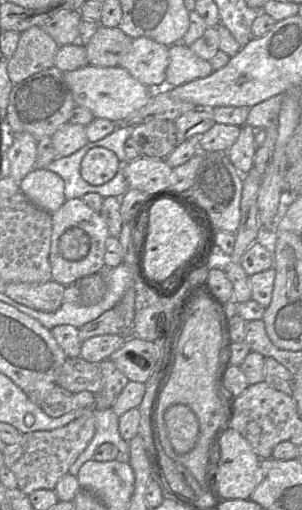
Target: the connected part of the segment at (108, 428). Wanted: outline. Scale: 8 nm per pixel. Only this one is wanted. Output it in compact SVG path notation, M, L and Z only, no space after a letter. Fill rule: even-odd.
M94 407L93 415L96 424L95 434L85 450L70 466L68 473L71 475L77 476L81 466L86 461L93 459L95 450L103 443L115 445L119 451L119 456L116 460L128 463L129 443L125 441L119 433L119 416L117 416L112 409L98 410Z

